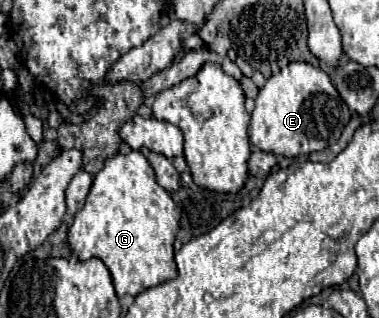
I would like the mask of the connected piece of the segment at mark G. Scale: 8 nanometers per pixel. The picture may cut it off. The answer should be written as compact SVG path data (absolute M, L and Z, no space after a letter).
M132 151L128 155L118 153L106 161L100 173L94 175L94 183L86 197L86 203L74 215L74 233L72 227L68 229L68 245L80 261L88 261L92 257L104 261L104 265L112 273L118 297L122 295L136 297L138 293L176 277L174 237L180 229L179 221L180 209L172 201L170 193L158 185L154 169L150 167L148 159L140 151Z

